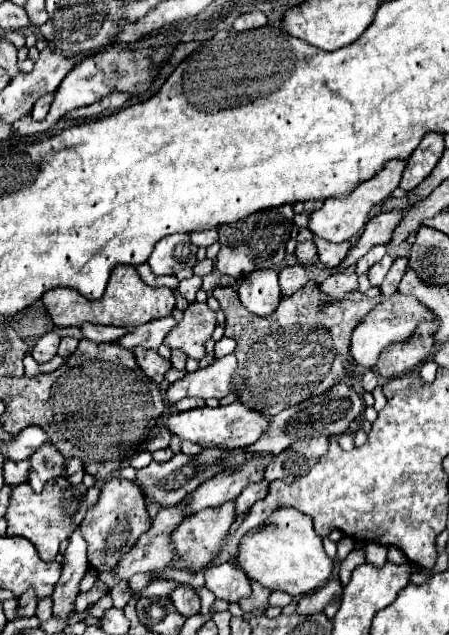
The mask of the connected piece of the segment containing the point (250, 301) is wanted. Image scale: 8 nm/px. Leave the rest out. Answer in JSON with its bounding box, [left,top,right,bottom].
[238,269,282,317]

